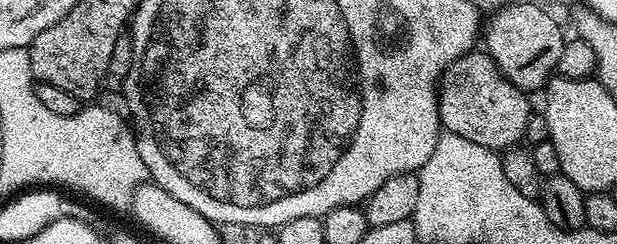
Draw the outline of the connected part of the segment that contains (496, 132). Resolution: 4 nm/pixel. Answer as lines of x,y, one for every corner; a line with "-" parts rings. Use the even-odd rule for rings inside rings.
476,48
453,60
453,64
447,66
443,77
439,79
437,93
439,95
439,124
446,133
465,136
465,140
473,140
473,144
481,144
496,152
518,147
523,142
525,124
533,113
533,106
527,103
528,95
518,90
482,49

